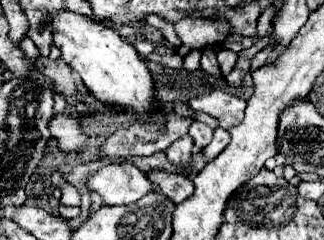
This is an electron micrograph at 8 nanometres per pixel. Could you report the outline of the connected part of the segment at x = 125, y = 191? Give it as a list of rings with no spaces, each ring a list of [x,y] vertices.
[[[109,164],[89,178],[87,186],[101,194],[107,206],[137,202],[143,194],[155,190],[147,176],[133,164]]]

